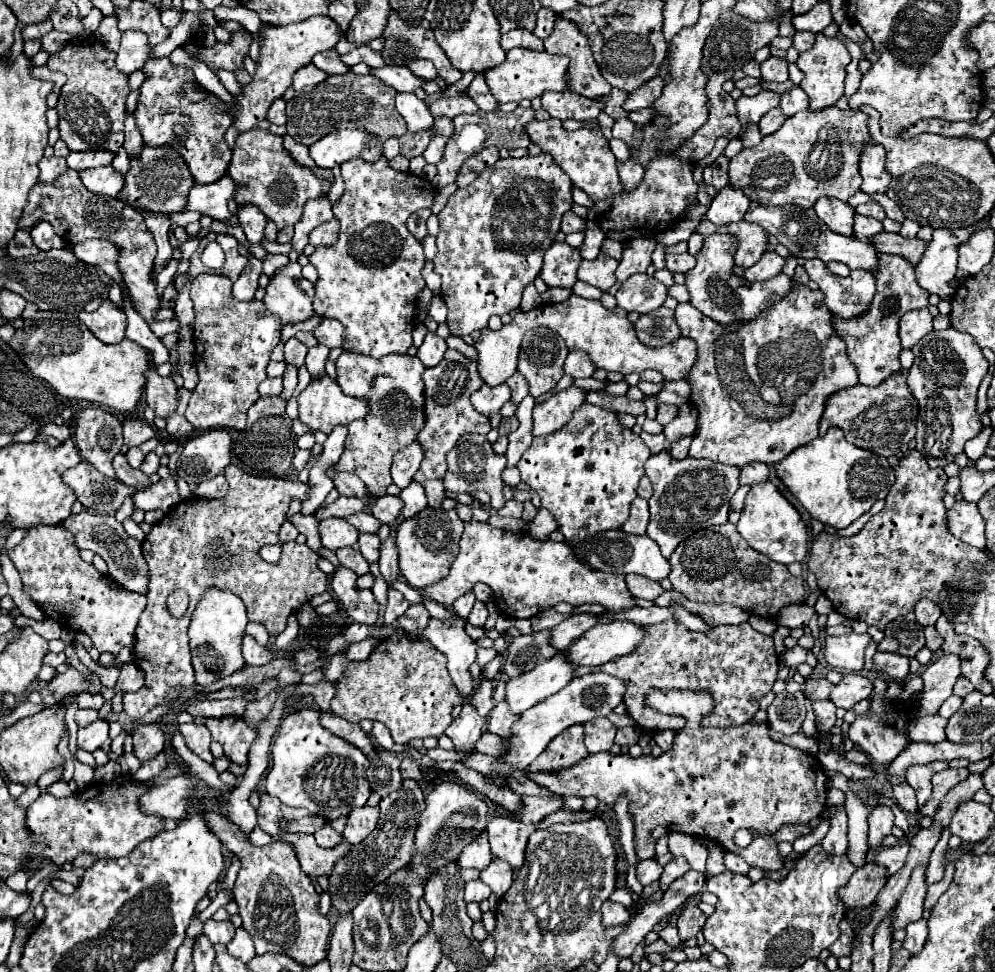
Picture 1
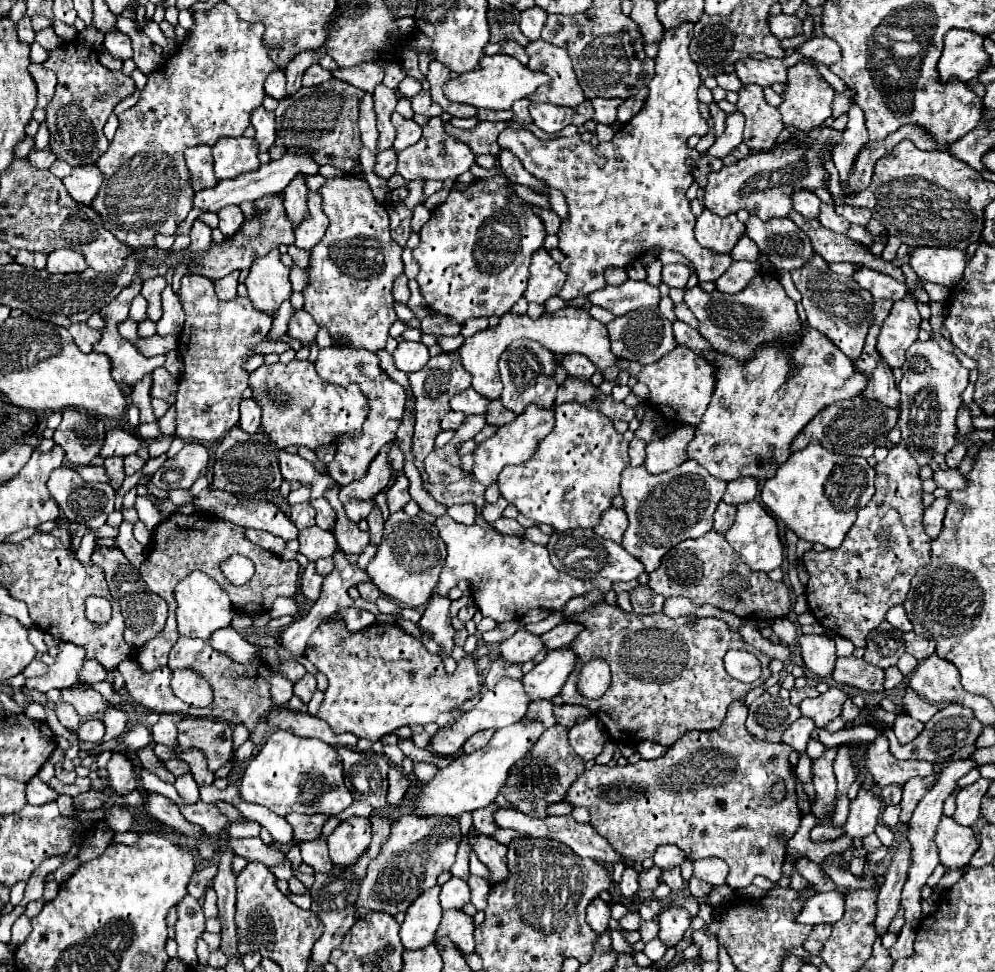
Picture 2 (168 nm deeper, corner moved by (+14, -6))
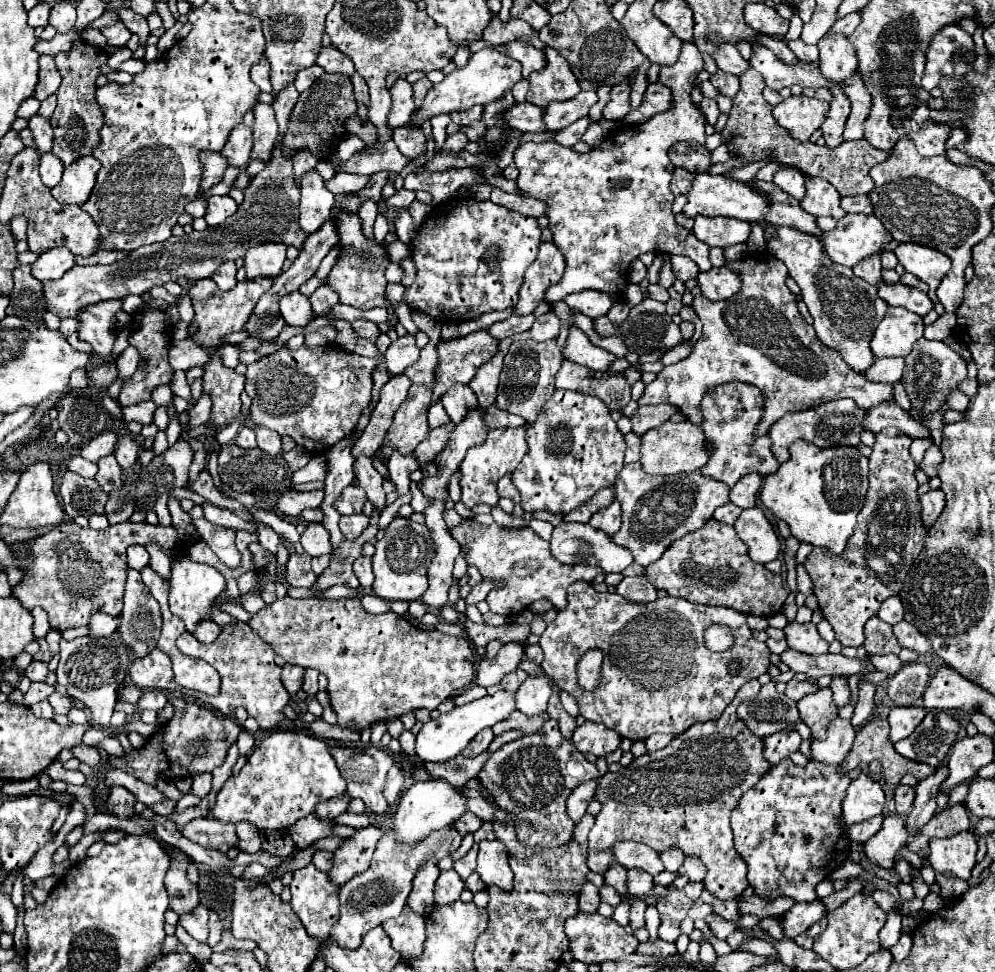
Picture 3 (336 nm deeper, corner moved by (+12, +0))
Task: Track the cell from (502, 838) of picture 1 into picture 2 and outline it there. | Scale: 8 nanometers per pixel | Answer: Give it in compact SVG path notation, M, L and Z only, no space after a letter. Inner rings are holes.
M478 835L474 841L474 853L490 869L492 883L500 883L508 877L508 865L506 865L508 847L506 845L498 843L492 837Z

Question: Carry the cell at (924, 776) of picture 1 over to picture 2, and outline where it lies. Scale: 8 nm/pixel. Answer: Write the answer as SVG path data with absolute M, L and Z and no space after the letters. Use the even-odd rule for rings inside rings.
M880 735L874 743L870 743L866 753L866 769L872 773L874 781L882 787L888 783L896 783L900 787L906 785L908 779L918 777L922 773L934 773L932 763L926 761L900 761L888 749L886 735Z

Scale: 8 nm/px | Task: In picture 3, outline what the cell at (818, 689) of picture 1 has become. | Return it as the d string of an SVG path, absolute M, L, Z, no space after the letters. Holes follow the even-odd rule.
M792 679L792 681L788 681L788 685L786 685L786 695L790 697L790 699L794 699L794 701L800 701L804 695L810 695L810 693L814 693L818 689L818 685L816 683L810 683L810 681L796 681L796 679Z

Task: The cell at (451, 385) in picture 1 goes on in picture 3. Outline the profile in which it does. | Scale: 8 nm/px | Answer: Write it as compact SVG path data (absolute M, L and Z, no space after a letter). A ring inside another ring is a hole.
M476 331L468 337L440 343L438 345L438 369L436 369L436 387L434 401L454 385L454 383L470 383L476 375L478 367L488 363L496 355L496 345L500 339L492 337L488 331Z

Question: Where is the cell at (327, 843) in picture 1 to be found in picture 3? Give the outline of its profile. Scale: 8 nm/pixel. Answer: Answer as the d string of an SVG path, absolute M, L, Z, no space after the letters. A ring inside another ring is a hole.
M318 851L316 855L314 855L314 859L312 859L312 863L320 869L320 871L330 871L332 869L332 853L330 851Z

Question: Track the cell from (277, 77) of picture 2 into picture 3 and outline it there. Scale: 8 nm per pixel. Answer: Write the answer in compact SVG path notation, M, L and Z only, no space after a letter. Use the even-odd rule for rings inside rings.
M262 57L258 61L258 65L252 67L252 81L266 93L272 93L272 85L270 85L270 63Z

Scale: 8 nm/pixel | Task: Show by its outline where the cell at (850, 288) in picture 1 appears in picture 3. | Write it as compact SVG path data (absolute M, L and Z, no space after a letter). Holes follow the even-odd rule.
M776 227L774 235L766 241L766 247L778 257L790 271L790 277L802 289L802 299L814 317L816 337L830 349L836 349L852 371L862 373L872 367L874 355L870 351L870 339L876 325L882 321L888 305L878 297L878 291L864 279L854 277L850 267L832 263L820 245L820 241L798 229Z

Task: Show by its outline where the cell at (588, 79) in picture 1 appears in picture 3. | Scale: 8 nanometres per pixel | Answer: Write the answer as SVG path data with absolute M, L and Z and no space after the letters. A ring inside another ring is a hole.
M548 47L546 49L548 65L540 73L530 75L530 89L526 95L528 103L534 103L538 107L546 107L552 101L568 101L580 93L580 85L570 71L568 61L564 57Z

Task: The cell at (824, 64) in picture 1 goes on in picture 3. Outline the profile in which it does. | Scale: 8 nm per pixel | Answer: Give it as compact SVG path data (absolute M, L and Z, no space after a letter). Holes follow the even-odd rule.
M792 95L784 99L780 105L776 105L772 109L772 115L778 121L778 125L782 125L782 129L790 133L790 137L804 143L816 129L820 129L828 113L828 107L828 103L806 95Z

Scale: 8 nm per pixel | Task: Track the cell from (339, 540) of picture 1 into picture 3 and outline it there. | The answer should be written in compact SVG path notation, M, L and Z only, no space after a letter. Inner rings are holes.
M310 523L306 527L306 531L300 537L300 545L304 547L304 551L312 557L324 555L324 553L332 553L332 545L330 545L330 535L324 529L322 523Z

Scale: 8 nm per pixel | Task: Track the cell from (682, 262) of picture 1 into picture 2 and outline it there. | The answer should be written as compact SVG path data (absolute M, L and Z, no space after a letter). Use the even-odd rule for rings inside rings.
M664 265L662 267L662 281L668 287L680 287L684 289L690 277L690 269L686 265Z

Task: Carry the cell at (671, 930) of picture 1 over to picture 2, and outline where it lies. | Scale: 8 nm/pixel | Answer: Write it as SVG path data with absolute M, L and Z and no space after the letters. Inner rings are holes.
M644 921L640 925L640 935L642 935L642 941L644 943L652 941L654 937L658 937L658 923L656 921Z

